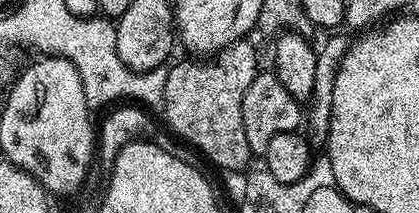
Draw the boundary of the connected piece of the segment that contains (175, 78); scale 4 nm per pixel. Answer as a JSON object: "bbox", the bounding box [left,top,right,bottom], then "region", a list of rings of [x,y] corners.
{"bbox":[162,40,258,170],"region":[[[241,40],[230,44],[217,54],[205,57],[203,60],[188,60],[192,62],[180,62],[177,66],[174,66],[174,64],[169,65],[168,75],[166,76],[166,88],[162,95],[162,101],[164,101],[164,118],[168,121],[168,123],[166,123],[167,129],[175,134],[177,138],[187,142],[189,146],[195,148],[199,153],[201,150],[214,165],[221,166],[224,170],[240,170],[248,161],[253,161],[254,158],[250,144],[246,144],[246,128],[242,124],[242,96],[244,95],[244,90],[250,88],[250,80],[254,80],[254,76],[258,73],[258,66],[256,66],[256,50],[250,43],[251,41]]]}

